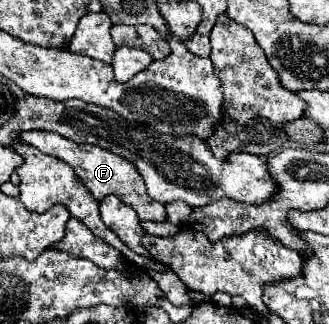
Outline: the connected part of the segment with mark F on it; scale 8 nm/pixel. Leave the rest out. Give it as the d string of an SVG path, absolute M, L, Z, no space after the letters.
M23 131L23 133L19 133L19 141L33 145L47 155L53 155L53 157L69 163L73 167L77 179L91 191L91 195L97 201L105 199L107 195L117 195L125 205L129 205L137 211L141 221L165 221L163 203L155 203L147 195L143 177L139 175L139 171L127 159L123 159L123 157L119 157L119 155L107 151L107 149L101 149L97 145L77 145L77 143L65 139L57 133L49 133L49 131Z

